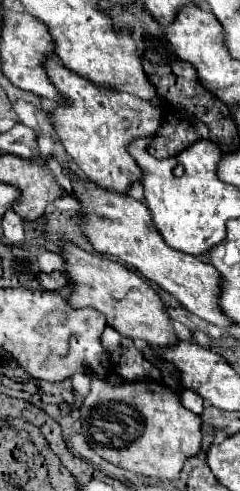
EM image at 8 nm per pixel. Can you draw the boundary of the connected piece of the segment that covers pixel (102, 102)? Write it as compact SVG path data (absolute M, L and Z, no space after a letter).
M53 60L47 62L47 72L57 90L67 96L67 104L57 104L57 108L49 114L67 154L91 182L113 192L127 194L135 182L143 180L143 170L135 158L129 156L127 146L131 140L155 134L155 128L159 128L161 110L131 94L103 90Z

